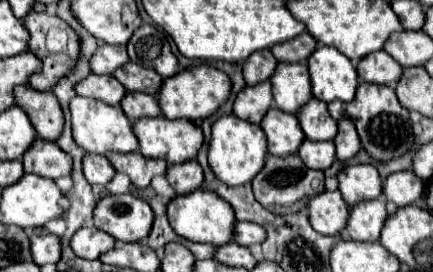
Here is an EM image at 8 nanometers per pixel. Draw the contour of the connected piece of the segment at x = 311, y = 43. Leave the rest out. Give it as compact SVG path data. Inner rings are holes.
M302 32L300 36L296 36L284 44L272 46L270 52L280 62L304 62L304 60L308 60L308 56L314 50L316 50L316 40L308 32Z

